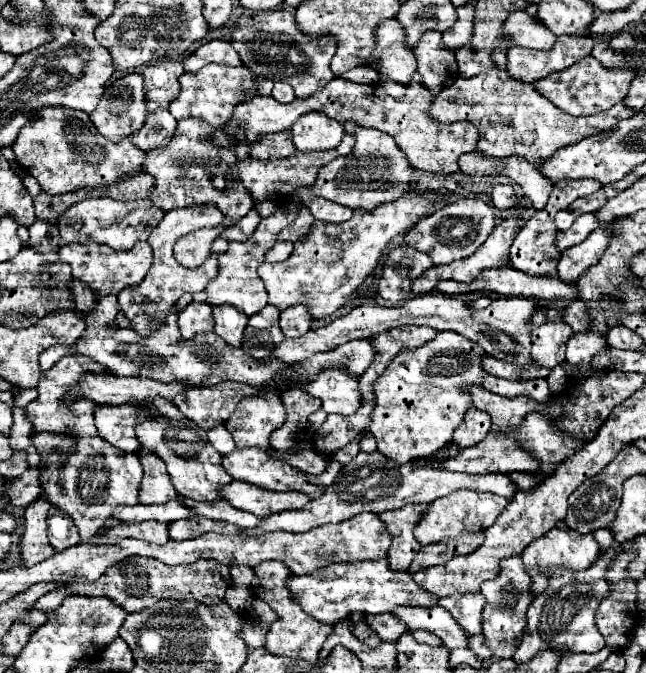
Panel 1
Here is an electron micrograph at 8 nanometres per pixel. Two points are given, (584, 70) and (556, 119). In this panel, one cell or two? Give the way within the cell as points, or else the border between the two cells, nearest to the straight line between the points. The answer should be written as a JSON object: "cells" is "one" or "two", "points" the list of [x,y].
{"cells":"two","points":[[533,84],[537,93],[546,97],[561,111],[575,117],[593,116],[608,111],[617,103],[622,102]]}

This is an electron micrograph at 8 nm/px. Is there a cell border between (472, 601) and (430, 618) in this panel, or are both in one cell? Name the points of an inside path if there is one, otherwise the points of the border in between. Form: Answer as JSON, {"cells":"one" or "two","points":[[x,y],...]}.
{"cells":"two","points":[[438,604],[442,608],[447,609],[453,616],[453,619],[470,636]]}

